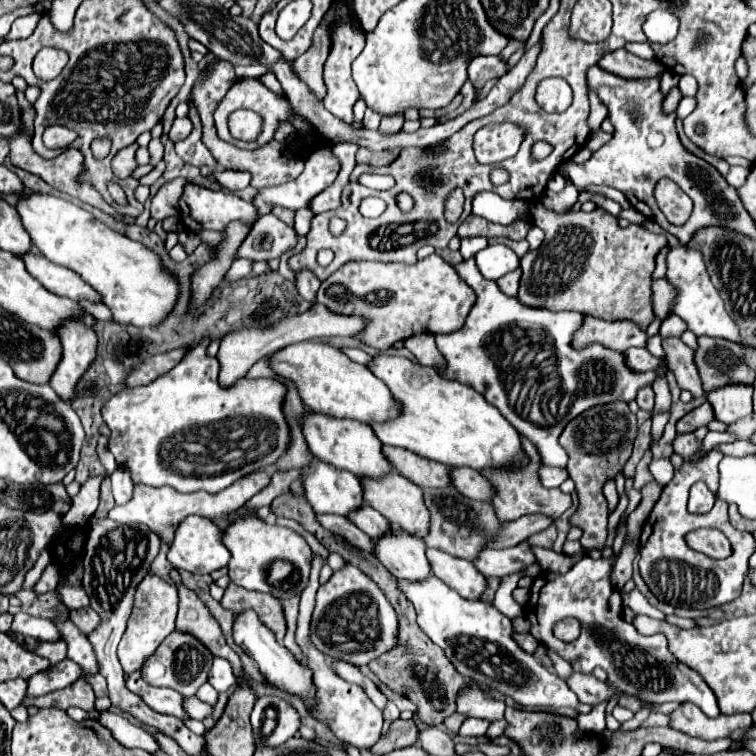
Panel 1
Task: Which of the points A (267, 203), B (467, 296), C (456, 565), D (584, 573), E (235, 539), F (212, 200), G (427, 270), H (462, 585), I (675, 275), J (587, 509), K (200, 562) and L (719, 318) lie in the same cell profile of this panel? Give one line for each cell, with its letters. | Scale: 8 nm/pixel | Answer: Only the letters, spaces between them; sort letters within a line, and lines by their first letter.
A
B G
C H
D
E
F
I L
J
K

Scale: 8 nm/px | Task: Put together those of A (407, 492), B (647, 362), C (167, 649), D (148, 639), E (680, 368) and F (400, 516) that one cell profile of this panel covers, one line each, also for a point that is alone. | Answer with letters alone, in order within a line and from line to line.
A F
B
C
D
E

